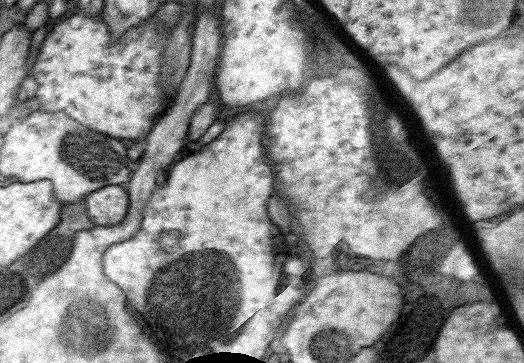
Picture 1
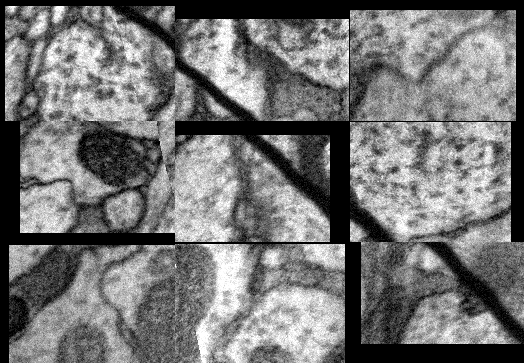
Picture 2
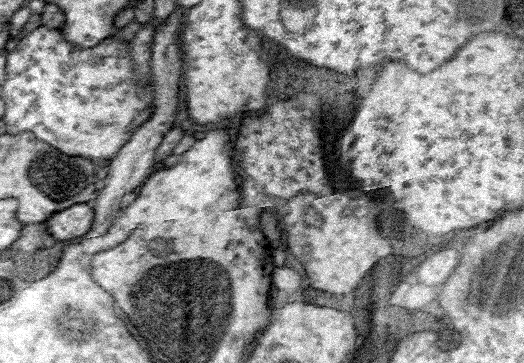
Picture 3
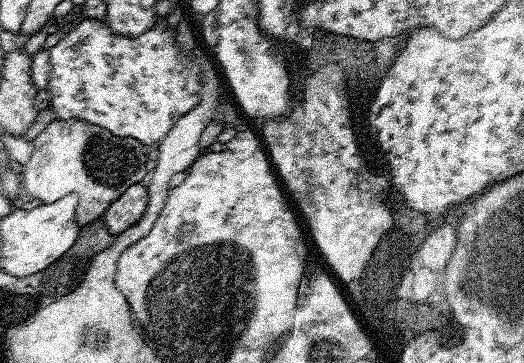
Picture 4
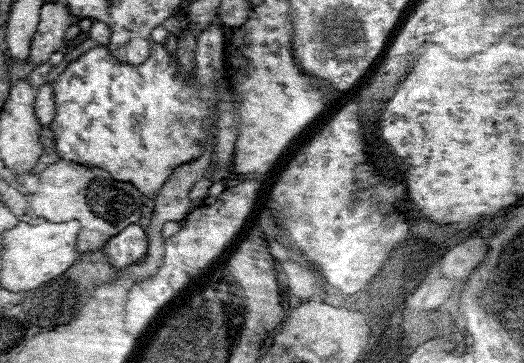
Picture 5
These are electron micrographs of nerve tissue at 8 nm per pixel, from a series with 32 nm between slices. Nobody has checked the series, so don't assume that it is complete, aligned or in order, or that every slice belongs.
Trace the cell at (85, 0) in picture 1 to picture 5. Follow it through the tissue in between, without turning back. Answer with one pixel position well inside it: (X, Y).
(102, 32)

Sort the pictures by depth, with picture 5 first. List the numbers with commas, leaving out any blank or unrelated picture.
5, 4, 3, 2, 1

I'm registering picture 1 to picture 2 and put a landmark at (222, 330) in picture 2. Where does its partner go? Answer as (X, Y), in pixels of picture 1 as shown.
(278, 321)

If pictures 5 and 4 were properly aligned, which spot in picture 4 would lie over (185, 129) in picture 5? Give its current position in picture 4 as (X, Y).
(184, 84)

